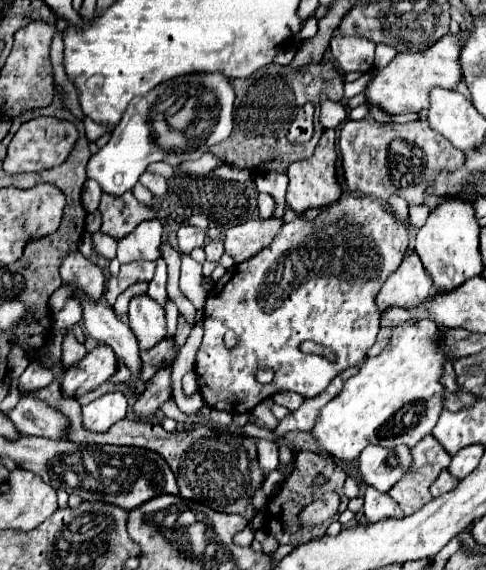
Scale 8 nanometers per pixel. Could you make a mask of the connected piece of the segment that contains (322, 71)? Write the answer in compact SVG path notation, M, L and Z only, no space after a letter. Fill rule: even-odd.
M270 63L246 79L230 79L230 85L234 87L236 93L234 131L226 141L210 147L210 153L228 165L250 169L254 173L268 173L268 171L284 173L292 161L308 159L314 153L320 135L324 133L324 127L318 121L320 97L326 95L328 99L338 101L342 101L344 97L344 79L332 63L306 65L302 69ZM304 103L316 105L314 137L304 145L290 145L286 133Z

